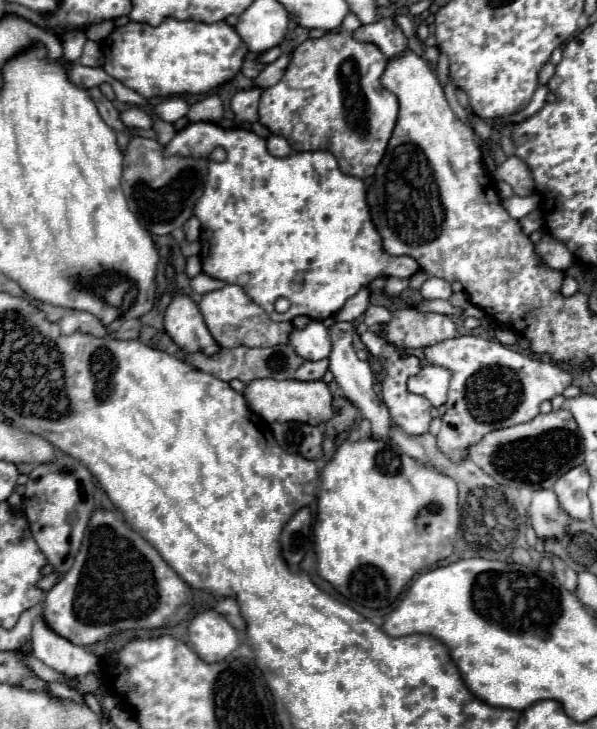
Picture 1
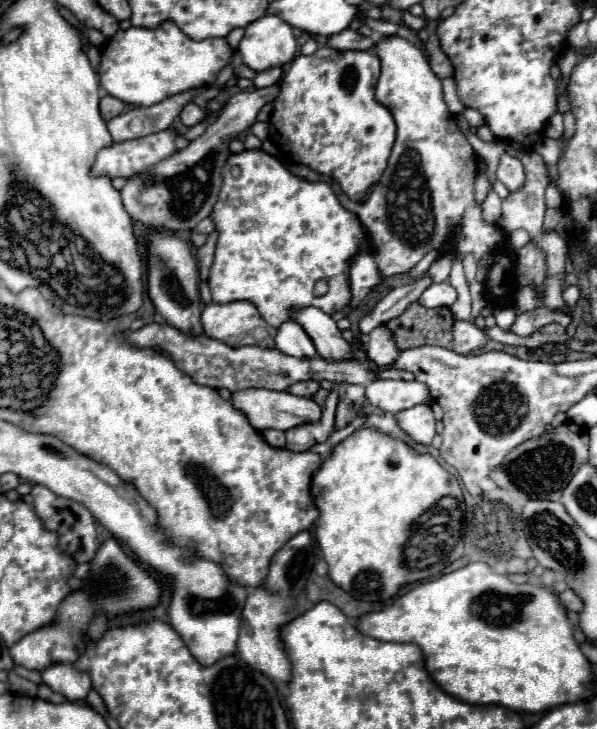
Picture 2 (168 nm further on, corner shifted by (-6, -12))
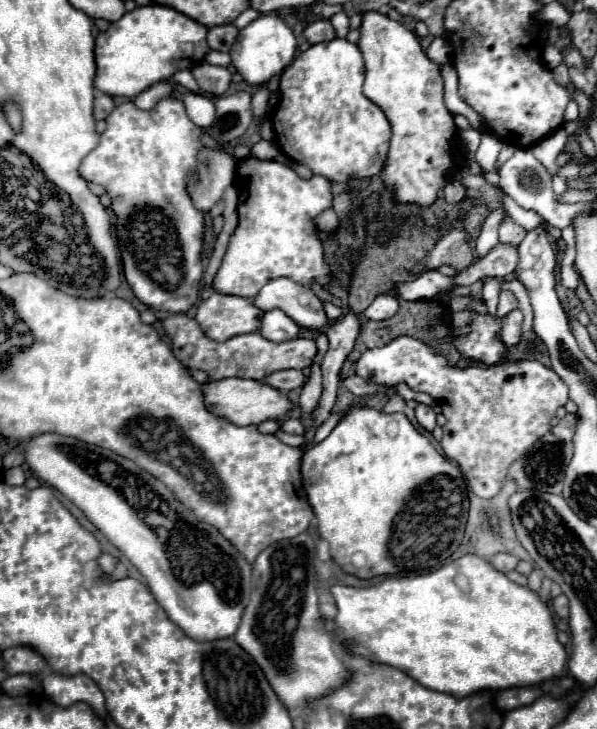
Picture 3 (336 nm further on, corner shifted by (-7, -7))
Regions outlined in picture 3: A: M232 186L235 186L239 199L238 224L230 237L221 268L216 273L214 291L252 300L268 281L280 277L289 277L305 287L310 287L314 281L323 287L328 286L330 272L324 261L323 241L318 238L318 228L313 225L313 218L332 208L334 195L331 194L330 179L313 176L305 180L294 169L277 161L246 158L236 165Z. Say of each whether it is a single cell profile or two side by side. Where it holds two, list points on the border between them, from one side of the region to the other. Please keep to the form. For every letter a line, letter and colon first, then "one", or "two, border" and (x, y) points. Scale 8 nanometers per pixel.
A: one

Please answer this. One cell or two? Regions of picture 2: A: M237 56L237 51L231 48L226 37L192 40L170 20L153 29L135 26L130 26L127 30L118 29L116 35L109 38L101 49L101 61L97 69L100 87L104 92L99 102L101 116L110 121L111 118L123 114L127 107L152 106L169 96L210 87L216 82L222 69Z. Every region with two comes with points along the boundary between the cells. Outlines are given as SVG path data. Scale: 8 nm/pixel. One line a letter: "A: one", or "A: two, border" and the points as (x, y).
A: two, border (104, 94), (114, 95), (127, 106)

